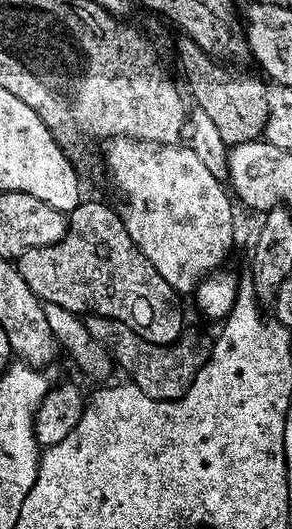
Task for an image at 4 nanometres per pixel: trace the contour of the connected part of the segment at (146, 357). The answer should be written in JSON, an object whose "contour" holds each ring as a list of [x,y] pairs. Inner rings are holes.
{"contour":[[[96,313],[86,318],[89,335],[107,348],[114,358],[114,364],[128,373],[130,384],[141,387],[145,395],[158,401],[176,401],[184,397],[187,390],[195,382],[195,377],[201,367],[211,357],[212,338],[203,333],[184,332],[174,345],[158,345],[149,343],[137,335],[124,321],[112,317],[102,317]]]}

